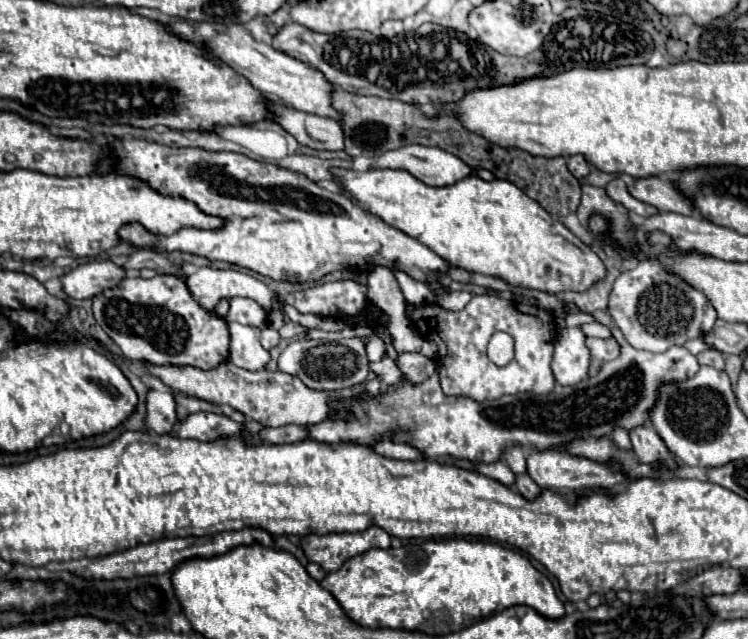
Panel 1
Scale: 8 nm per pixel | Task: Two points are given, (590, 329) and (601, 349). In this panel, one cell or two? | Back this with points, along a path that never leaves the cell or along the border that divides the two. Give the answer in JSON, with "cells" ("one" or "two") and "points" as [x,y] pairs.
{"cells":"two","points":[[587,337],[596,337],[603,339],[613,337]]}

